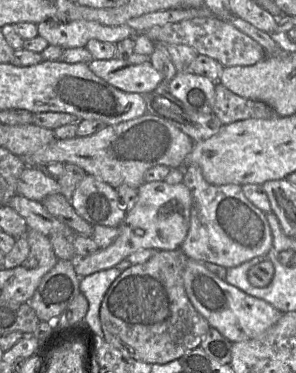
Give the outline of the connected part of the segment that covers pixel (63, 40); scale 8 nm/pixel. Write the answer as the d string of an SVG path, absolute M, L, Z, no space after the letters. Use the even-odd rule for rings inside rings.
M49 19L37 24L38 35L49 44L64 49L86 47L91 39L117 43L127 38L135 38L139 33L128 25L107 26L95 21L75 20L58 22Z

